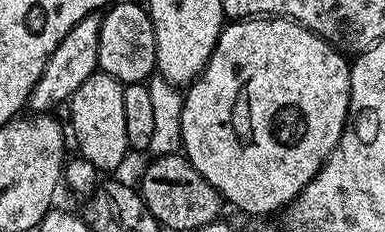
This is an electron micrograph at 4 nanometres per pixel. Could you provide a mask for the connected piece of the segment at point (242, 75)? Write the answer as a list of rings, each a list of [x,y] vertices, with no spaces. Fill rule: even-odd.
[[[262,16],[259,18],[246,18],[233,20],[222,29],[219,40],[215,44],[215,52],[211,52],[209,62],[203,72],[193,82],[189,83],[183,97],[183,136],[181,137],[181,150],[191,165],[221,193],[222,199],[233,206],[238,206],[245,214],[269,214],[272,210],[288,207],[294,198],[298,198],[303,188],[314,176],[319,173],[326,160],[331,156],[335,144],[341,139],[349,121],[349,97],[351,96],[351,76],[349,68],[351,62],[342,51],[330,42],[325,42],[318,34],[312,34],[306,26],[291,22],[288,18],[274,18]]]

